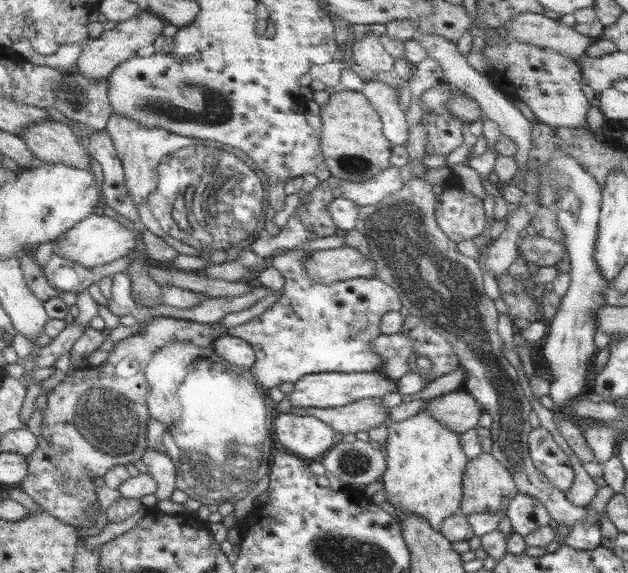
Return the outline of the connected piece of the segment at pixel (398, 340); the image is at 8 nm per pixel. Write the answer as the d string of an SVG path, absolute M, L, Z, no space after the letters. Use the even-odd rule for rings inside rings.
M398 334L381 335L371 342L372 352L380 354L386 364L385 376L397 381L404 374L410 372L408 362L412 356L413 342L408 335Z

